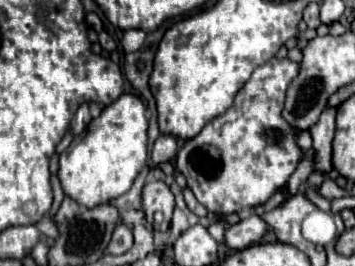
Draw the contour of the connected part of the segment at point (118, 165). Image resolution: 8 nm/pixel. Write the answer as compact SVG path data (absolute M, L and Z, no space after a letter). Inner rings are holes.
M124 93L118 101L102 109L100 117L92 119L84 133L76 135L70 147L60 155L60 183L64 193L84 207L108 203L126 193L148 159L148 119L144 103Z

